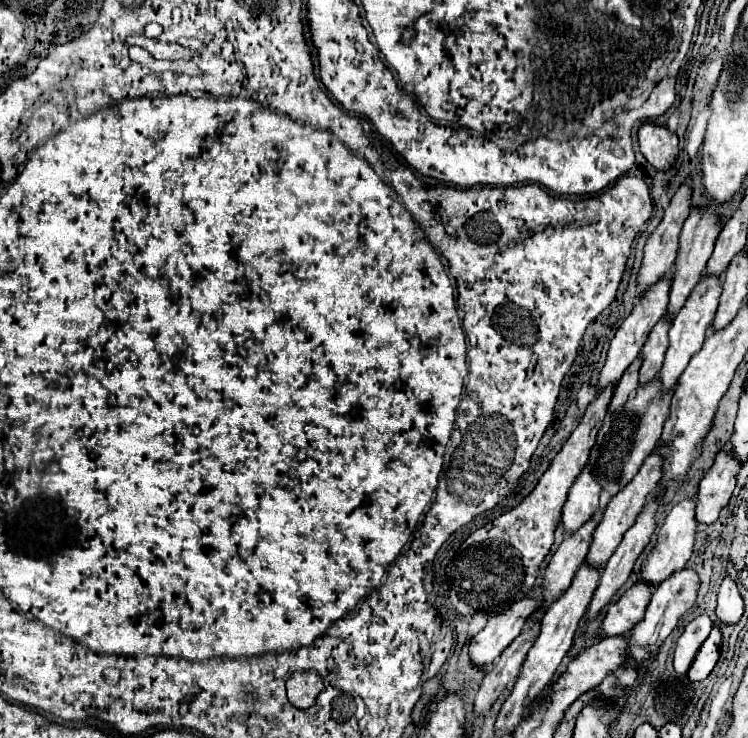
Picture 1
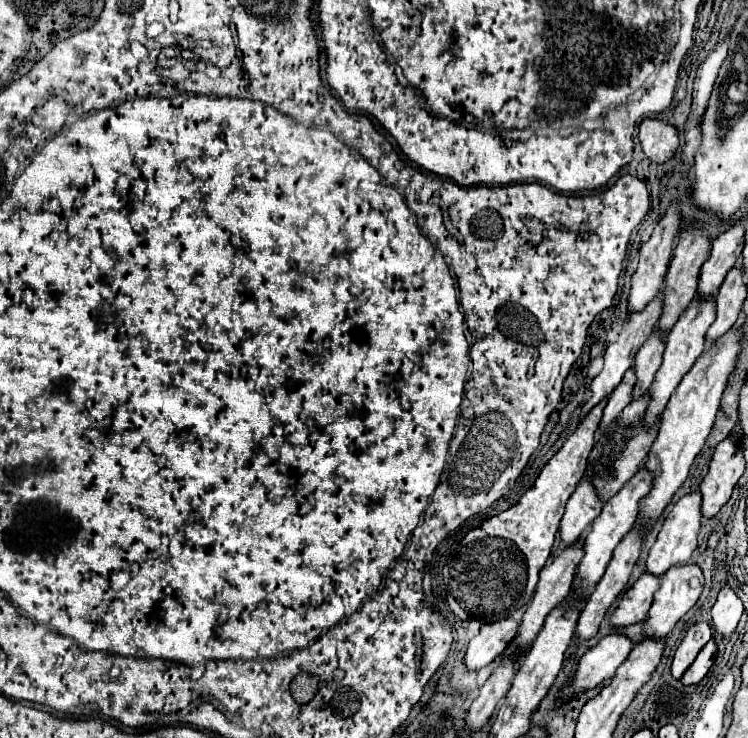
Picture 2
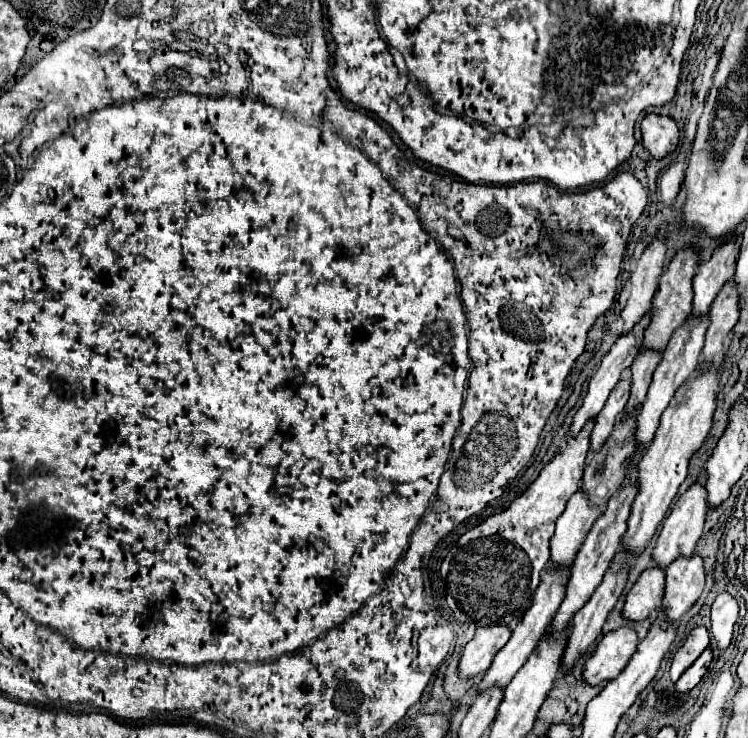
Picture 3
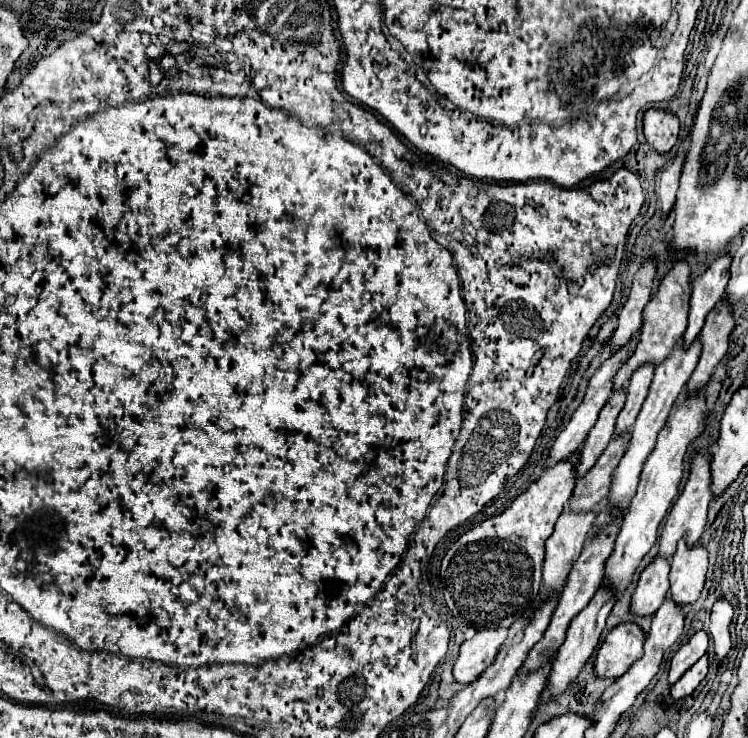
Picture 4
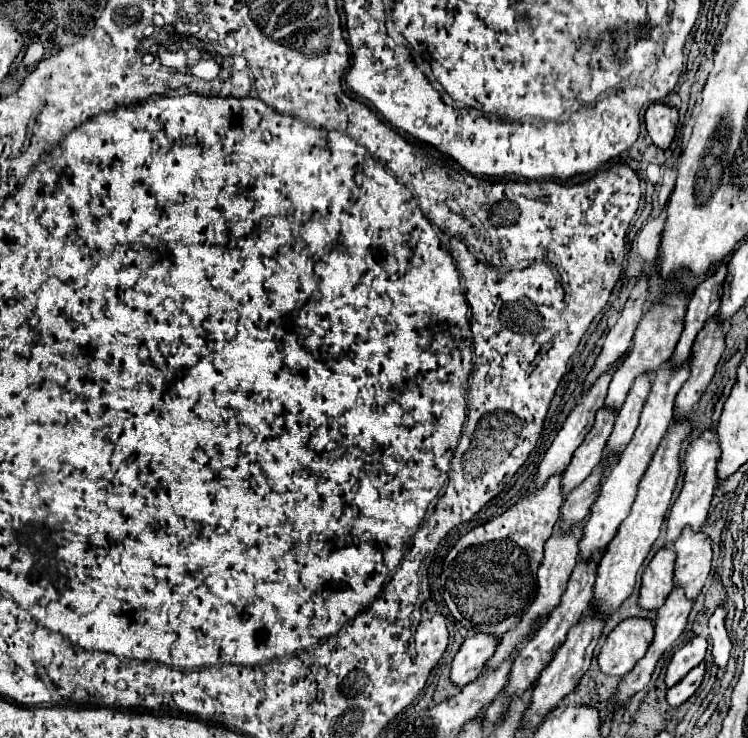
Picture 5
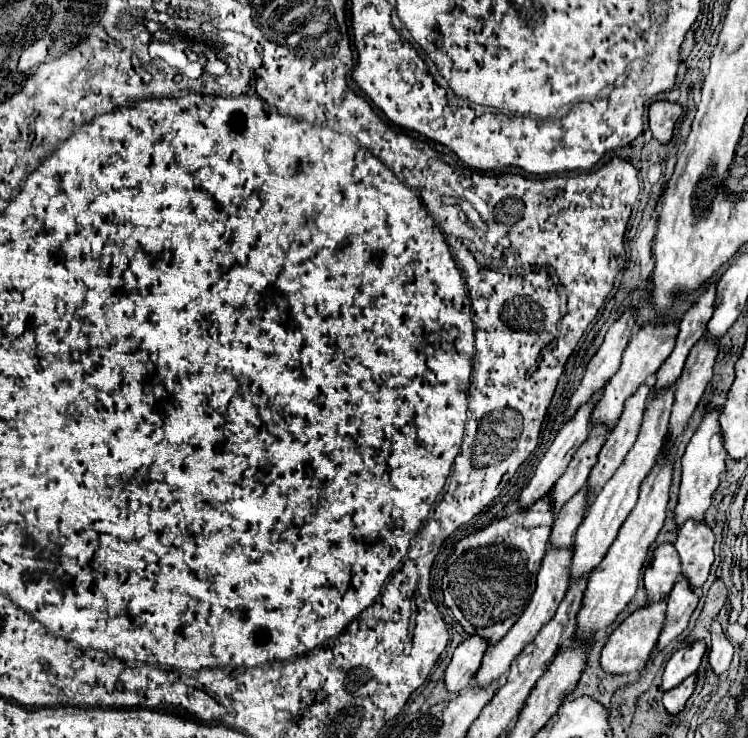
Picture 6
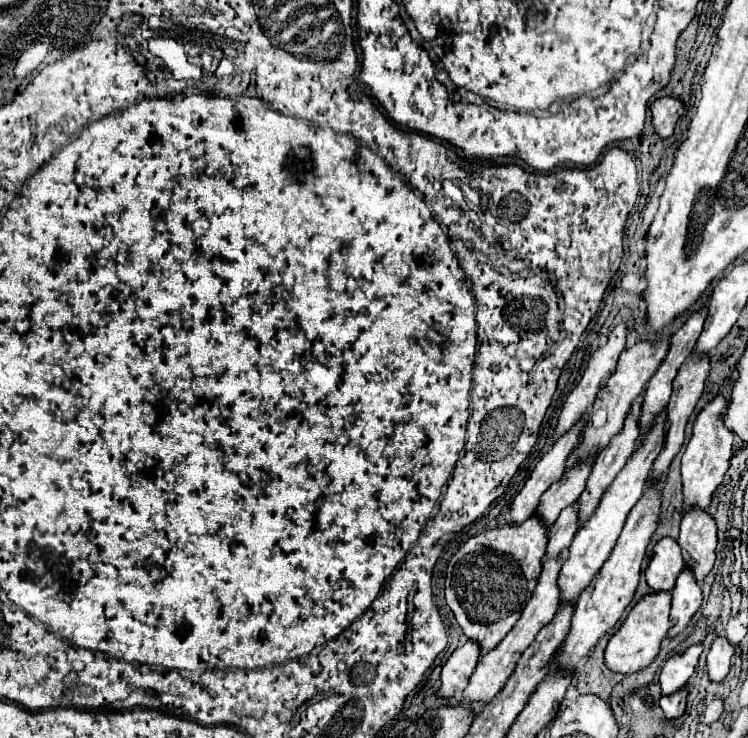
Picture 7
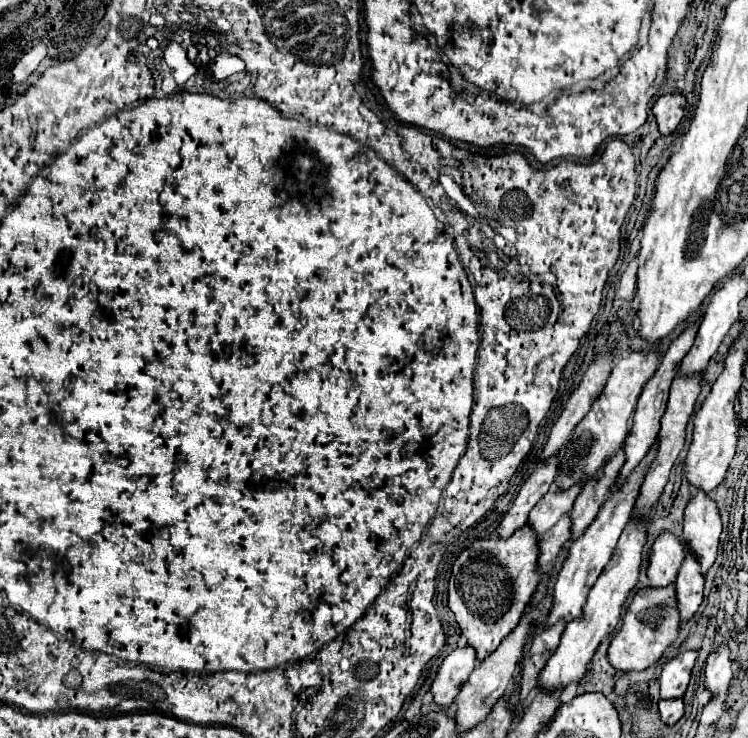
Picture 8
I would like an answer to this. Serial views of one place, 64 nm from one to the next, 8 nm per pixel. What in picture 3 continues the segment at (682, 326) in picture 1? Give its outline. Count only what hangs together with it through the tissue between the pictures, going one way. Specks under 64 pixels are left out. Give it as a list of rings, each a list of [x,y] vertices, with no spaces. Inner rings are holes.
[[[708,316],[704,318],[690,318],[674,336],[672,342],[668,342],[668,348],[658,364],[658,368],[654,370],[654,378],[652,384],[648,388],[648,396],[638,412],[638,426],[636,426],[636,444],[638,444],[638,452],[640,456],[648,450],[648,444],[652,444],[652,436],[656,432],[656,428],[660,426],[660,416],[664,412],[664,408],[668,408],[672,396],[676,394],[676,390],[680,388],[680,384],[684,384],[684,380],[688,380],[688,376],[692,376],[692,372],[698,366],[702,348],[704,348],[704,332],[708,326]]]

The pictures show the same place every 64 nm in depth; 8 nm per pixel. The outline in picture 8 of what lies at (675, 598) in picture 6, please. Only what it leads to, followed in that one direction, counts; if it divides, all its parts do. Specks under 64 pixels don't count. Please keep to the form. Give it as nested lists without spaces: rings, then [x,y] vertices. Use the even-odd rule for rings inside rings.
[[[686,548],[686,558],[678,570],[676,578],[676,596],[678,596],[678,610],[682,620],[692,618],[692,614],[702,604],[702,590],[704,590],[704,574],[700,572],[700,564]]]

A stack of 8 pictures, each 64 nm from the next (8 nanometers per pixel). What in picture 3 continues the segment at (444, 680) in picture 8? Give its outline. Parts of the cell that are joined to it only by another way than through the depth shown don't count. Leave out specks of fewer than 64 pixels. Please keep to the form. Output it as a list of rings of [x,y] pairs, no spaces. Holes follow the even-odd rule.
[[[488,626],[476,628],[476,636],[464,646],[458,676],[460,678],[474,678],[486,672],[496,656],[496,652],[508,642],[510,628],[506,626]]]

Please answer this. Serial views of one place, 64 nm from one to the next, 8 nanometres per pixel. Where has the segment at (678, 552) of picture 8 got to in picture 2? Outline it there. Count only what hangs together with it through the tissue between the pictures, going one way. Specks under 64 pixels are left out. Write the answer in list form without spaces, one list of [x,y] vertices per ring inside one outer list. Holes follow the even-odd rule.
[[[644,572],[638,582],[624,594],[618,608],[612,612],[610,622],[616,628],[642,622],[644,616],[648,616],[648,608],[652,606],[652,596],[656,588],[660,586],[660,576],[652,576],[650,572]]]

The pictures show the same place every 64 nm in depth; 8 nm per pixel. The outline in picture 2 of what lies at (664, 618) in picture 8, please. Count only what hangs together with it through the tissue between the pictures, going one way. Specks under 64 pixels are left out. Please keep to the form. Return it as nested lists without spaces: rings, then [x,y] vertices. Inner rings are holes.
[[[608,634],[594,648],[590,648],[578,662],[578,672],[572,678],[572,684],[560,692],[560,698],[570,698],[576,692],[584,692],[600,686],[604,680],[610,680],[618,666],[632,652],[634,642],[626,634]]]

